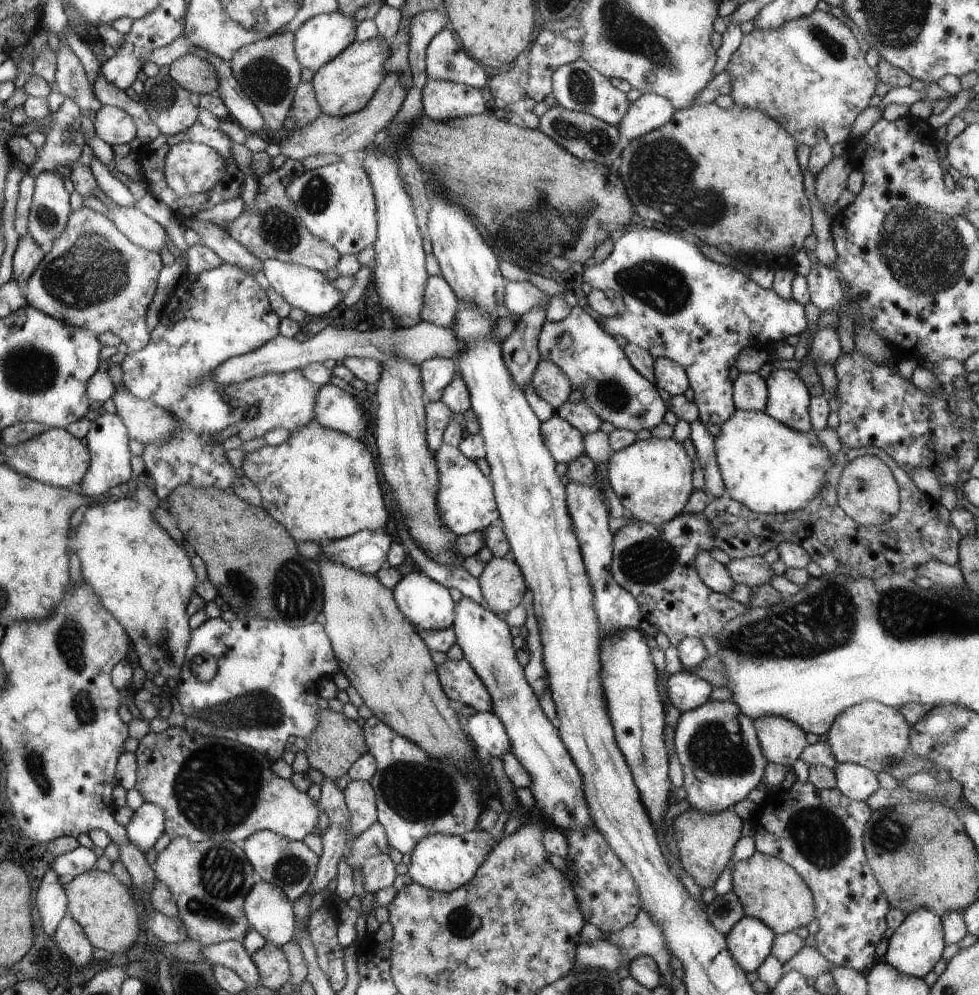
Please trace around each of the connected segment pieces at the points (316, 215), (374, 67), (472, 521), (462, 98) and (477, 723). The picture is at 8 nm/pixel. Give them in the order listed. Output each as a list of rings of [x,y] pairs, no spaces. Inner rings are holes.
[[[346,162],[305,170],[304,174],[292,180],[288,186],[288,198],[295,204],[295,210],[303,225],[316,238],[328,242],[339,254],[358,255],[376,240],[376,198],[370,186],[370,176],[364,168],[352,168]]]
[[[382,37],[356,42],[328,65],[316,71],[311,84],[322,112],[328,116],[342,118],[356,114],[369,105],[386,77],[386,65],[390,52],[389,44]]]
[[[445,443],[434,454],[439,468],[439,494],[436,494],[436,502],[444,526],[448,526],[452,534],[460,537],[499,523],[499,510],[496,510],[497,503],[494,502],[494,484],[490,484],[488,478],[478,470],[476,461],[467,458],[458,447]]]
[[[428,79],[422,88],[424,115],[436,122],[487,112],[482,89],[446,80]]]
[[[475,712],[468,716],[466,722],[467,732],[476,742],[477,749],[490,757],[502,759],[504,754],[512,751],[506,728],[493,713]]]

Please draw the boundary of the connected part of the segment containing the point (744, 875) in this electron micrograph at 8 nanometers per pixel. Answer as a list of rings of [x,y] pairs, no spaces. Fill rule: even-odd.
[[[755,851],[750,858],[736,862],[731,875],[732,892],[740,900],[744,914],[762,920],[776,936],[807,927],[815,919],[815,900],[810,888],[782,859]]]

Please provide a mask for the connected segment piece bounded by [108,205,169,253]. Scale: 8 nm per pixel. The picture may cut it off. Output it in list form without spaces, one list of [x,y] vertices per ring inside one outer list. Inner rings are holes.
[[[118,205],[116,210],[108,208],[108,216],[111,222],[127,236],[131,242],[138,244],[146,250],[154,250],[160,253],[162,248],[167,248],[169,236],[166,230],[140,210],[133,207]]]

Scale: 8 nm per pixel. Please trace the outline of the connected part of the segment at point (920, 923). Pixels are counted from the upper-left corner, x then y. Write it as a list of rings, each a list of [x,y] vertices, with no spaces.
[[[918,909],[905,916],[904,922],[892,934],[888,940],[888,952],[882,960],[895,967],[900,974],[924,979],[924,976],[934,968],[934,964],[942,958],[942,950],[946,946],[942,919],[934,911]]]

